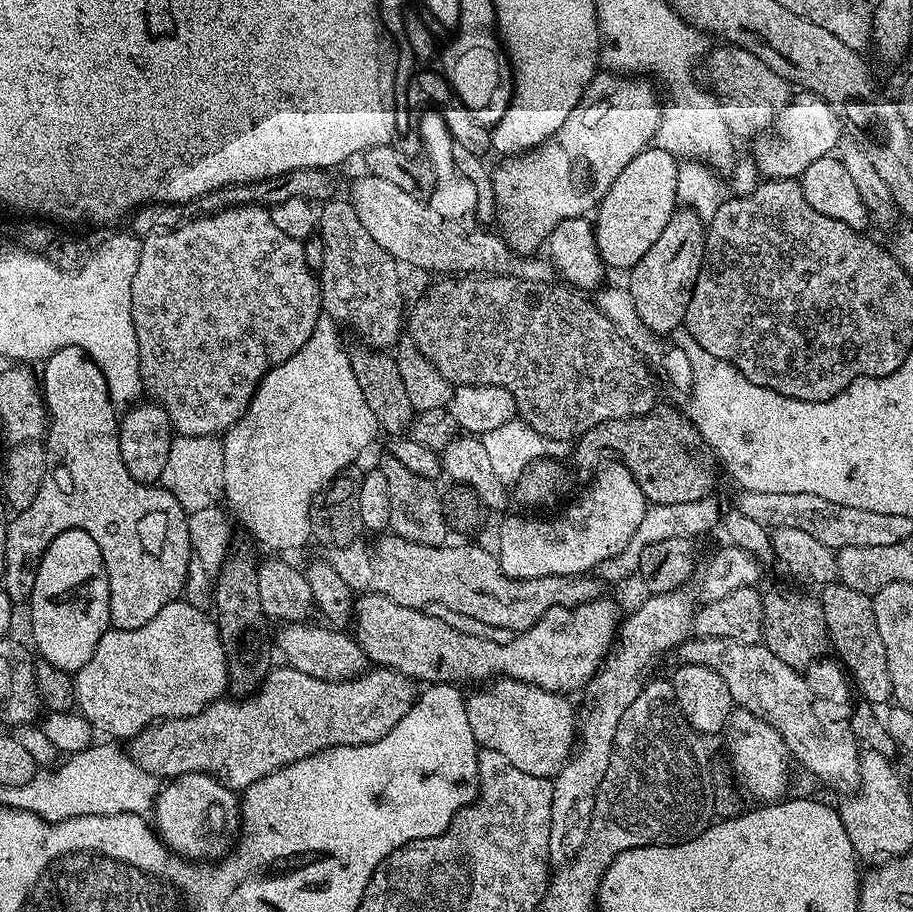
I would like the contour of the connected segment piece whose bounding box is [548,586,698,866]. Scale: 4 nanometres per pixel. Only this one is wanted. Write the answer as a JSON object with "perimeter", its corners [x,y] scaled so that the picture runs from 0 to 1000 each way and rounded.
{"perimeter":[[[750,643],[747,645],[739,645],[733,649],[721,649],[711,652],[710,658],[705,658],[692,672],[682,677],[679,692],[675,694],[675,705],[671,706],[669,715],[666,720],[662,724],[662,727],[657,729],[656,737],[644,747],[642,753],[639,755],[637,762],[640,762],[640,777],[636,775],[633,781],[633,810],[628,819],[625,829],[622,830],[620,837],[613,841],[613,845],[609,848],[605,855],[605,883],[602,884],[602,928],[600,929],[600,946],[605,950],[617,950],[623,947],[631,938],[633,932],[637,930],[642,921],[642,914],[646,912],[646,901],[648,900],[648,894],[651,893],[651,879],[655,875],[655,866],[659,862],[659,853],[664,849],[664,840],[668,840],[668,827],[670,826],[670,815],[673,814],[673,805],[677,800],[677,792],[681,792],[681,783],[686,779],[686,774],[690,774],[690,770],[694,770],[694,765],[699,765],[703,753],[703,745],[701,741],[705,740],[710,731],[714,728],[714,723],[717,721],[722,715],[732,715],[739,712],[742,708],[749,705],[750,702],[755,701],[756,694],[758,693],[758,679],[762,677],[765,670],[765,649],[761,644]]]}

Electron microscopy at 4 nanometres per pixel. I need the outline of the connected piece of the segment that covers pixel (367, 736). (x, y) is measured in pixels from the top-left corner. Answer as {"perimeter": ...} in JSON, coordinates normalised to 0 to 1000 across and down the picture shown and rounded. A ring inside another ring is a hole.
{"perimeter":[[[314,730],[299,731],[285,755],[263,766],[242,765],[227,772],[217,783],[177,789],[143,808],[142,829],[148,838],[172,853],[192,853],[209,846],[227,846],[244,854],[255,866],[266,866],[300,844],[326,836],[345,825],[366,818],[388,818],[414,814],[451,777],[458,762],[457,747],[430,732],[407,730],[384,746],[349,746]]]}

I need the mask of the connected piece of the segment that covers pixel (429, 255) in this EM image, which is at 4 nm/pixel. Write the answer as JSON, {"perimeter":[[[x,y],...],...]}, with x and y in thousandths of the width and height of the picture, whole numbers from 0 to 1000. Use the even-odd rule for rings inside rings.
{"perimeter":[[[395,191],[386,202],[383,218],[410,265],[439,291],[482,298],[478,300],[538,300],[606,310],[605,286],[591,279],[566,279],[551,258],[533,254],[521,239],[524,208],[519,208],[519,200],[503,191],[494,192],[481,198],[468,219],[459,219],[419,195]]]}

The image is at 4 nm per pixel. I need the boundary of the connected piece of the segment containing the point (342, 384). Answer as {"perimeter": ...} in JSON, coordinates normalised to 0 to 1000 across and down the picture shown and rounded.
{"perimeter":[[[352,344],[335,379],[285,416],[272,448],[243,478],[244,547],[250,548],[253,565],[261,566],[273,586],[298,607],[315,607],[311,605],[342,592],[340,555],[343,546],[369,520],[387,512],[390,503],[406,489],[412,474],[417,473],[410,450],[405,450],[405,441],[396,433],[396,423],[392,423],[392,414],[388,414],[382,383],[377,383],[368,360],[369,352]]]}

